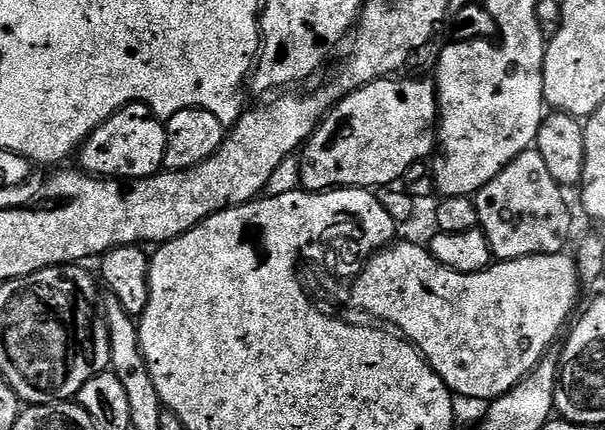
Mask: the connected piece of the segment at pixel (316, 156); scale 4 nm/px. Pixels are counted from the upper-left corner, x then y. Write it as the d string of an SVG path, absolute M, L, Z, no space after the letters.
M390 77L387 79L377 79L373 83L369 83L365 87L360 87L357 91L352 91L350 95L346 95L340 103L336 104L330 110L329 114L321 120L321 124L317 126L317 130L313 132L313 136L309 138L309 142L305 144L300 152L301 158L301 183L309 193L320 193L338 187L363 187L366 189L380 189L396 184L407 173L407 169L411 169L411 165L416 163L424 163L434 154L437 147L437 125L439 122L439 112L437 110L437 89L432 82L424 83L421 79L401 79L405 77Z

